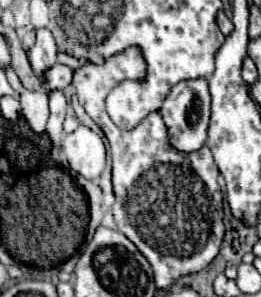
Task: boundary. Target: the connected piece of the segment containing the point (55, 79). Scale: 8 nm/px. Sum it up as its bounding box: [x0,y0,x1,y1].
[47,63,73,89]

